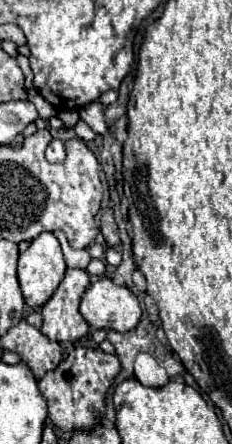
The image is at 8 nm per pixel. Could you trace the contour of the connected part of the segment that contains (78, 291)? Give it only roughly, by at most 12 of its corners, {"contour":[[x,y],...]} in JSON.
{"contour":[[66,269],[42,305],[40,331],[50,341],[76,341],[90,331],[78,311],[90,275]]}

